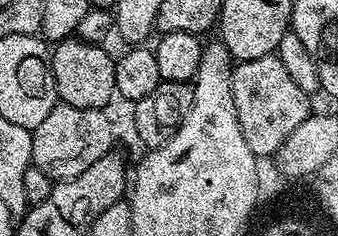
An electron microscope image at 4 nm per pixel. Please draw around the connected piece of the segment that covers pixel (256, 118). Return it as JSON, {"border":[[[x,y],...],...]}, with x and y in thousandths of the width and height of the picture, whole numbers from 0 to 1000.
{"border":[[[790,229],[763,254],[707,267],[686,305],[692,373],[692,458],[704,492],[704,525],[716,542],[716,576],[728,576],[728,610],[740,610],[740,644],[763,661],[814,657],[817,631],[902,517],[917,479],[914,403],[870,356],[870,339],[846,305],[834,254]]]}

